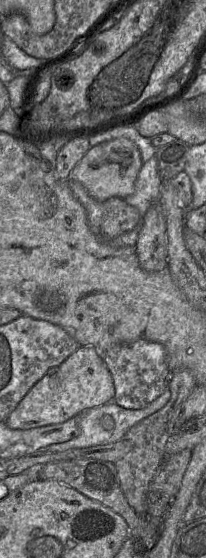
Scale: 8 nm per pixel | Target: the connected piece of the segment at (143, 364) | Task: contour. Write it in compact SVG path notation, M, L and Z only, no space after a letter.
M138 340L129 344L115 344L107 349L100 349L100 356L113 378L113 402L123 408L143 409L168 388L171 372L167 366L165 348L160 343Z

